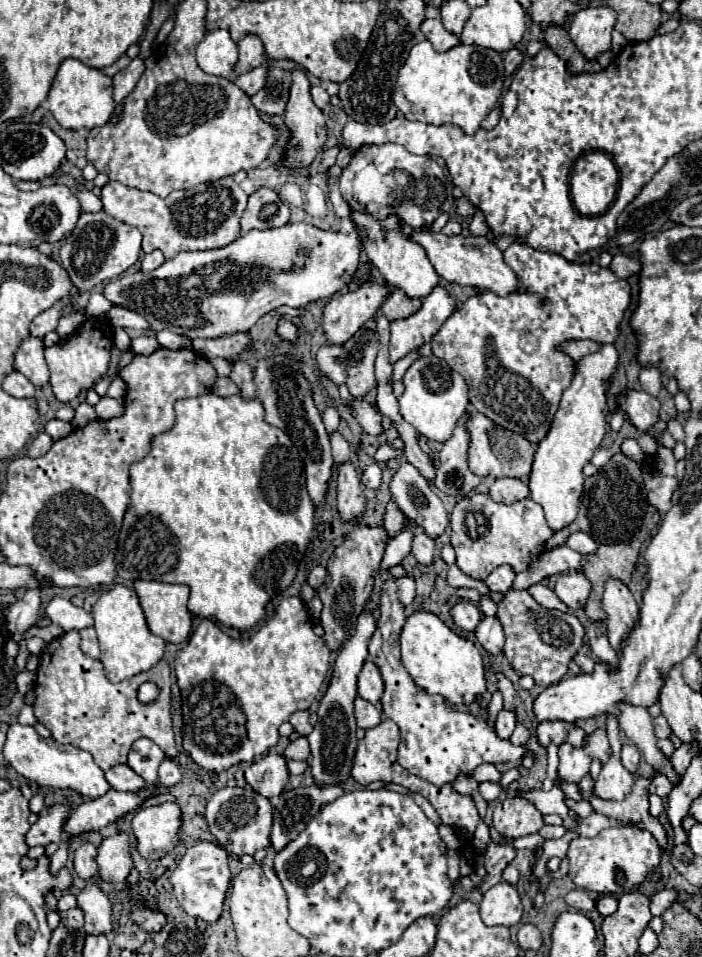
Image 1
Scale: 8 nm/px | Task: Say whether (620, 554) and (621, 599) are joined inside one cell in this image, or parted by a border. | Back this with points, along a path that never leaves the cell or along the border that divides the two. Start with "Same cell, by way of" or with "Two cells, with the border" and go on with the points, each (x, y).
Two cells, with the border (604, 621), (607, 620), (607, 614), (602, 606), (602, 598), (607, 581), (616, 579), (628, 585)

